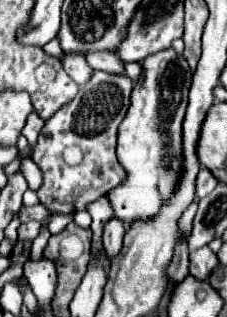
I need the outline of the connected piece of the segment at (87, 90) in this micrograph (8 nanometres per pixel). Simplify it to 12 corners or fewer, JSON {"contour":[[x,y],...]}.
{"contour":[[95,70],[41,128],[31,158],[71,216],[125,178],[117,126],[133,80]]}

